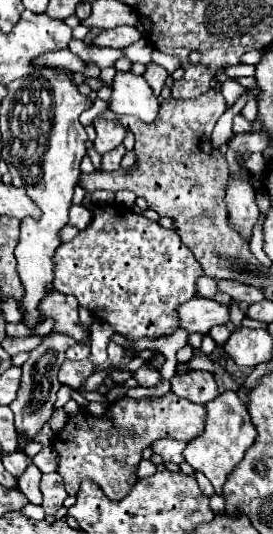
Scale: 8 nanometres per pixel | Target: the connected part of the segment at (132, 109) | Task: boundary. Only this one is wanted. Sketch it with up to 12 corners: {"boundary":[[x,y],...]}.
{"boundary":[[117,71],[109,109],[155,121],[159,103],[143,77]]}

